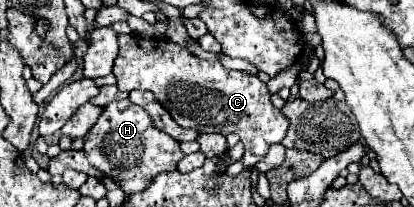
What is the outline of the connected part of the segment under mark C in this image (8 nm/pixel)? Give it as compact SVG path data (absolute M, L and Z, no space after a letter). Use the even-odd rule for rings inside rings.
M120 36L120 54L114 62L114 76L118 80L120 92L130 92L134 88L138 90L150 90L156 100L170 112L170 116L180 124L182 128L194 128L198 132L220 132L220 134L238 134L244 144L244 166L252 168L256 162L260 162L268 148L276 142L282 142L288 130L288 118L272 104L270 92L266 84L258 76L250 76L244 72L228 70L220 62L200 60L192 56L184 46L178 46L166 38L142 38L142 36Z

